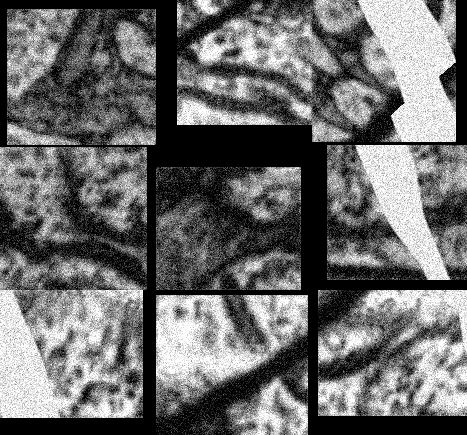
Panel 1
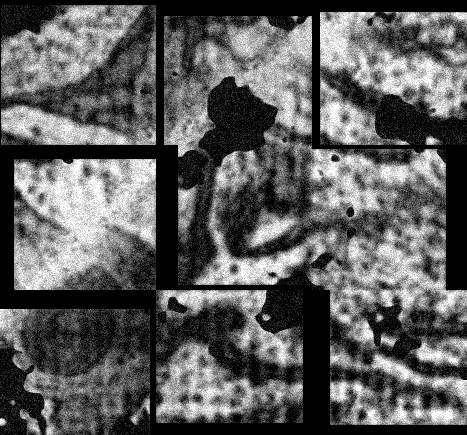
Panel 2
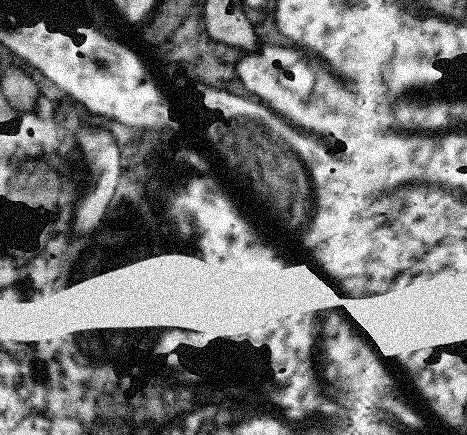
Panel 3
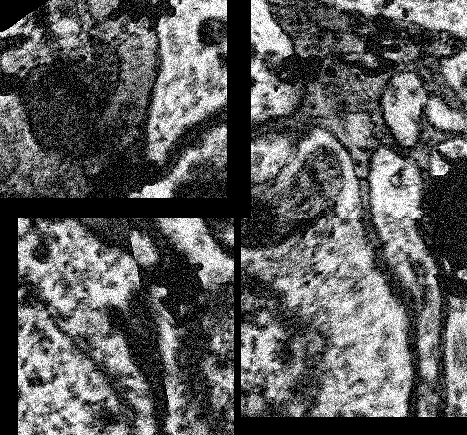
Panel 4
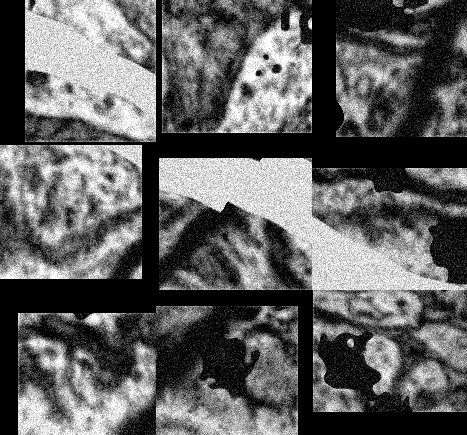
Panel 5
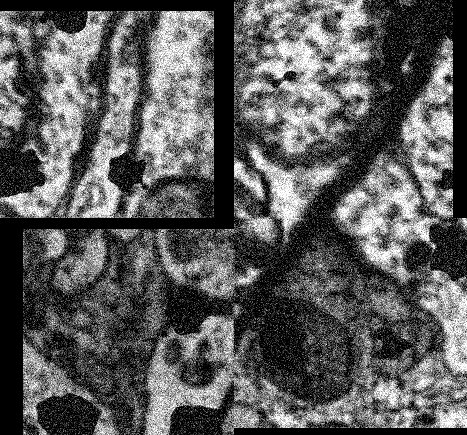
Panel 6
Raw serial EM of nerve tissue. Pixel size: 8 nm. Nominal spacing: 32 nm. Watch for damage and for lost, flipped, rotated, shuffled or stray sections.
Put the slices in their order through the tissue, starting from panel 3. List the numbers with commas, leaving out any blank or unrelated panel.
3, 1, 5, 2, 6, 4

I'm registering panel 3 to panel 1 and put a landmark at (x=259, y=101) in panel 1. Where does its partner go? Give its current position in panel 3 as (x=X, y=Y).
(x=455, y=127)

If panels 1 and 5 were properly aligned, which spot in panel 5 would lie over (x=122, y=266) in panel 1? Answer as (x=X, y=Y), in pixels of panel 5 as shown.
(x=417, y=178)

